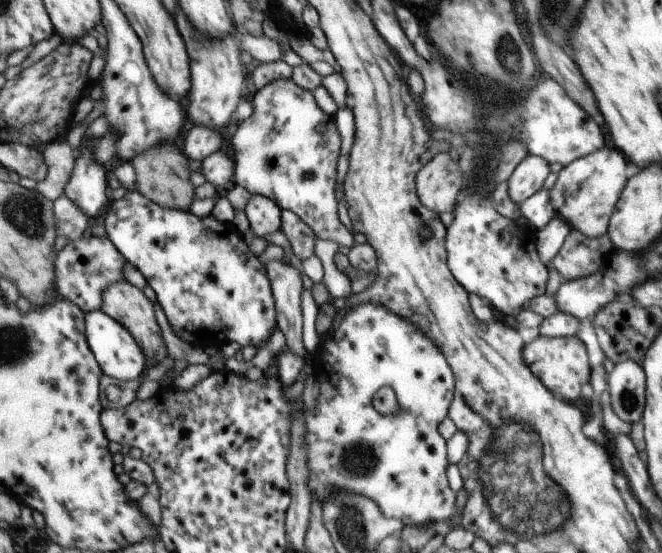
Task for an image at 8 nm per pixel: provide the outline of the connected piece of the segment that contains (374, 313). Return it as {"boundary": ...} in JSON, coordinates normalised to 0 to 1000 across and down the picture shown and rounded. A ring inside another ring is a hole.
{"boundary":[[[559,544],[520,562],[512,588],[480,613],[485,620],[462,646],[461,656],[482,700],[482,716],[470,741],[455,736],[465,848],[462,879],[470,904],[485,911],[511,888],[556,899],[573,915],[580,935],[606,942],[610,951],[651,955],[654,971],[675,967],[684,937],[684,890],[672,868],[674,797],[660,781],[687,705],[687,678],[675,647],[627,588]],[[580,696],[591,702],[598,725],[606,731],[606,745],[594,752],[576,752],[557,734],[563,698]]]}

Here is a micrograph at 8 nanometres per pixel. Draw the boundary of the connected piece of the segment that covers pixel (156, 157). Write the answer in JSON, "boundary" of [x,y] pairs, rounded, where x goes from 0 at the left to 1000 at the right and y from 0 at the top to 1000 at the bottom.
{"boundary":[[[234,264],[222,275],[202,284],[198,293],[204,315],[205,345],[233,369],[252,378],[284,382],[292,362],[292,336],[285,329],[285,304],[282,289],[273,271],[261,264]]]}

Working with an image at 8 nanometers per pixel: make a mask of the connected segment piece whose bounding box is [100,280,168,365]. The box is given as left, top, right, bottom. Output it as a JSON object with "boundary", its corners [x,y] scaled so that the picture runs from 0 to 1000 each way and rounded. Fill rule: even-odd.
{"boundary":[[[186,506],[159,521],[151,562],[193,597],[195,604],[204,611],[205,622],[216,633],[216,640],[225,656],[239,660],[254,646],[249,622],[242,608],[242,595],[234,575],[231,575],[228,546],[219,539],[211,524],[198,517],[192,508]]]}

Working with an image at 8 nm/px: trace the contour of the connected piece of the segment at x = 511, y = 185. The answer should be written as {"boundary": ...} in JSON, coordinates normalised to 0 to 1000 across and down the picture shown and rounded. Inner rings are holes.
{"boundary":[[[807,280],[790,286],[766,325],[766,345],[772,363],[785,371],[790,362],[816,345],[829,315],[828,300],[826,291]]]}

